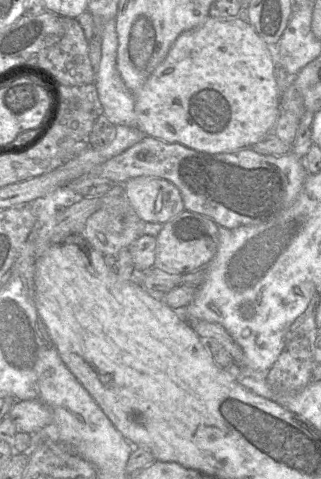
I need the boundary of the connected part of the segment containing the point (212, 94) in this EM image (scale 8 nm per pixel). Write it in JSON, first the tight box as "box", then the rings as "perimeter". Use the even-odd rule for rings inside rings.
{"box":[134,16,281,153],"perimeter":[[[209,16],[200,26],[182,32],[171,46],[165,59],[154,69],[142,87],[134,92],[134,106],[138,127],[145,135],[168,143],[180,143],[189,148],[209,153],[228,153],[242,148],[250,148],[265,134],[273,130],[281,114],[281,97],[274,74],[274,61],[271,47],[258,35],[250,22],[244,17],[215,18]]]}

